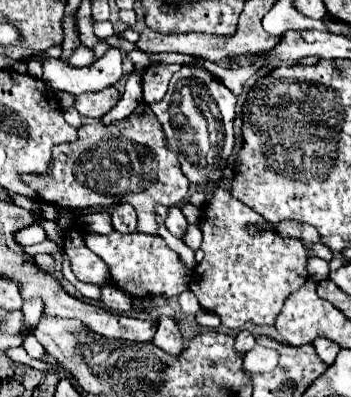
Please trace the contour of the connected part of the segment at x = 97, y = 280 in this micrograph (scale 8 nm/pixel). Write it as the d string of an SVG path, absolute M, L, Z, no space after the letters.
M70 229L64 251L68 253L72 271L80 281L94 283L98 287L104 287L110 283L110 273L106 263L84 245L84 231Z

